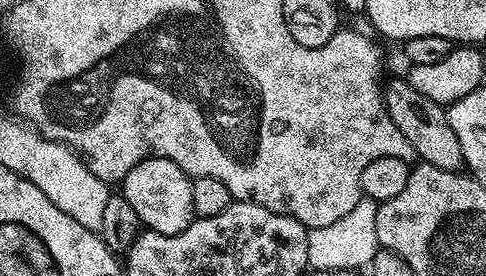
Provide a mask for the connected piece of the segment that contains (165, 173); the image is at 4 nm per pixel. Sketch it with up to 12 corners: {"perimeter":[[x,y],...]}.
{"perimeter":[[145,159],[123,194],[146,228],[177,235],[195,218],[193,179]]}

